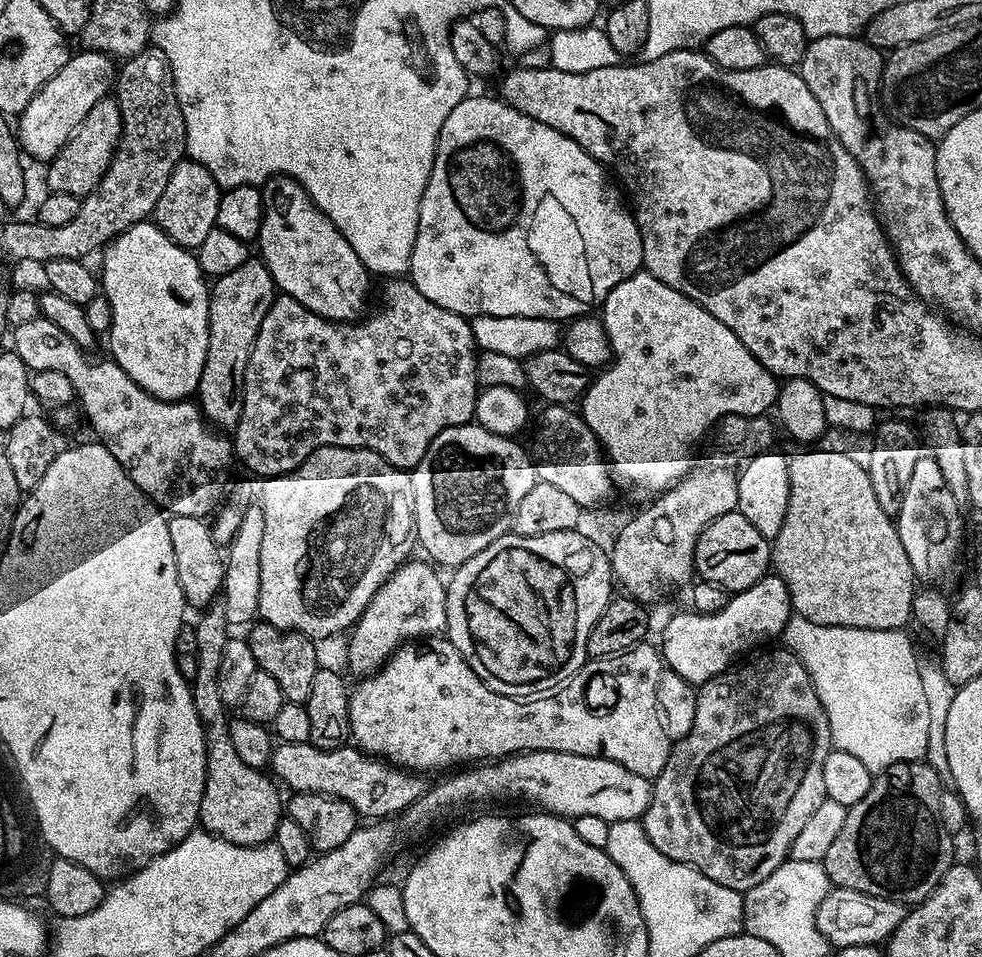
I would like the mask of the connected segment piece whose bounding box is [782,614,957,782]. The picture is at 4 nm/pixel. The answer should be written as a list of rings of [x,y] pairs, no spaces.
[[[793,614],[788,619],[788,625],[784,627],[782,644],[789,652],[799,658],[802,666],[806,666],[806,670],[814,682],[814,690],[826,710],[826,718],[832,731],[833,745],[839,751],[854,754],[854,758],[859,758],[866,765],[866,770],[870,770],[874,774],[885,772],[890,766],[903,760],[924,760],[926,757],[926,763],[939,774],[941,781],[948,782],[951,781],[952,775],[950,774],[950,761],[946,758],[946,714],[950,714],[950,705],[954,702],[957,685],[952,684],[950,678],[946,678],[946,674],[937,663],[932,661],[931,664],[930,661],[924,660],[919,664],[916,661],[916,648],[906,633],[907,631],[899,628],[894,630],[862,630],[861,628],[843,628],[842,626],[822,626],[818,622],[810,622],[806,618]]]

